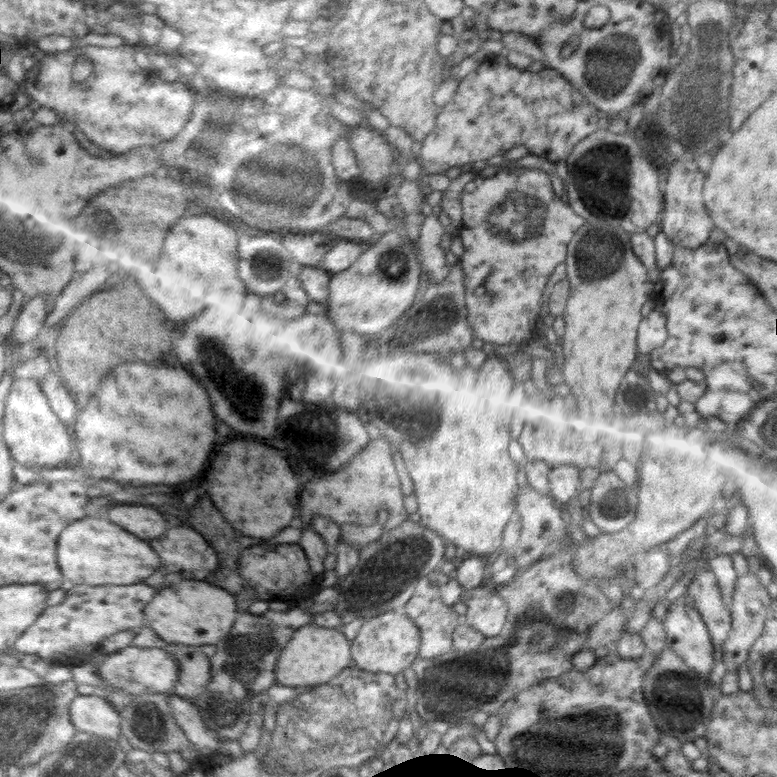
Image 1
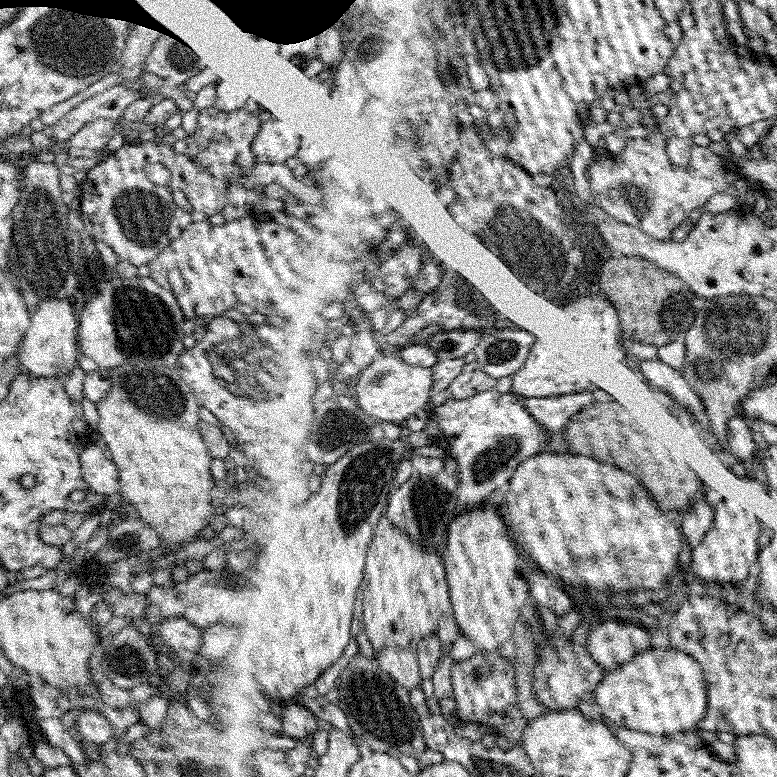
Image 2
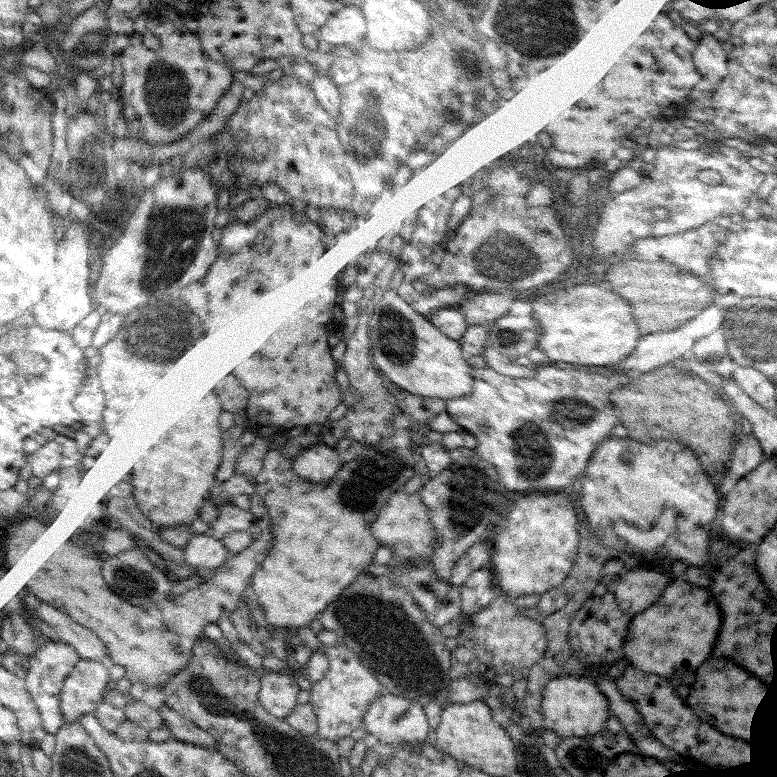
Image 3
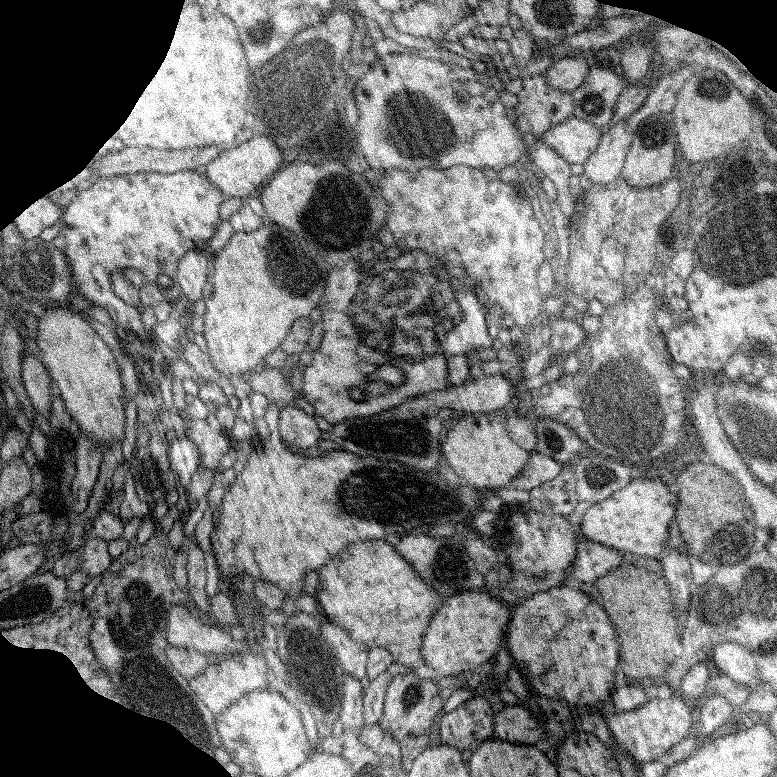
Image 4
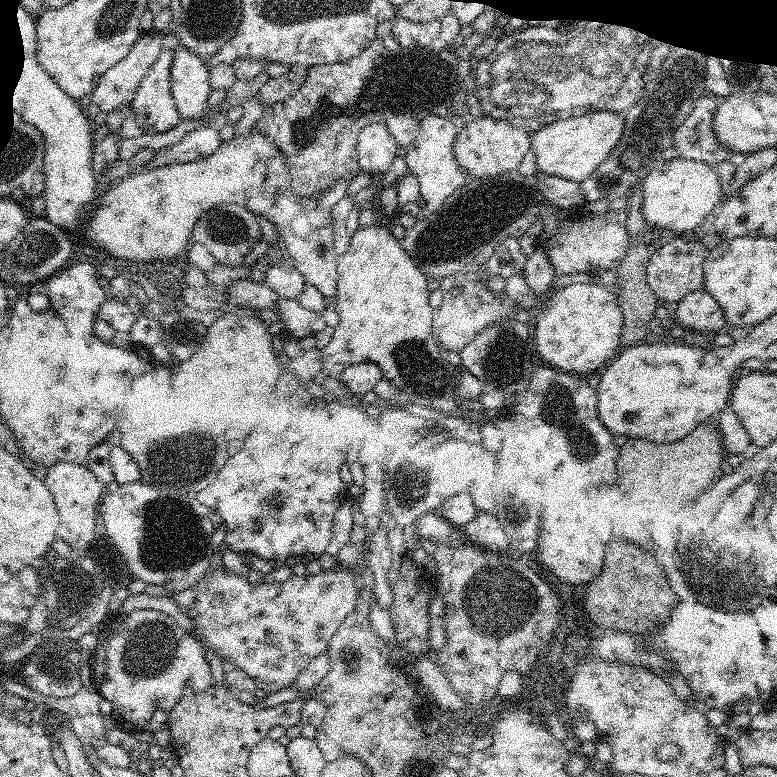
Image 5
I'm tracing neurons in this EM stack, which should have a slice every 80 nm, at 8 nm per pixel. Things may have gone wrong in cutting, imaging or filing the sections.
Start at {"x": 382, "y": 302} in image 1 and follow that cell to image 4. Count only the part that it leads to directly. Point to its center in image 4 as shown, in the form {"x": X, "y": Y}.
{"x": 485, "y": 457}

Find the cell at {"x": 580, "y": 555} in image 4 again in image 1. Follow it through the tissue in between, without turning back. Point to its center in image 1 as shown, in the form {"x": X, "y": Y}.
{"x": 176, "y": 304}

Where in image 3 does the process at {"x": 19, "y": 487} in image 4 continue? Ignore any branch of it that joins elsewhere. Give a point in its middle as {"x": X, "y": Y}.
{"x": 11, "y": 692}

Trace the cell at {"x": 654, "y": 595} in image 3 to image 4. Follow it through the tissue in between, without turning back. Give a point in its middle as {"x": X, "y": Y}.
{"x": 513, "y": 724}

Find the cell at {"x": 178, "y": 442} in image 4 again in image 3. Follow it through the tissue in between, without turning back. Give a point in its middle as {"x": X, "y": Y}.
{"x": 206, "y": 552}

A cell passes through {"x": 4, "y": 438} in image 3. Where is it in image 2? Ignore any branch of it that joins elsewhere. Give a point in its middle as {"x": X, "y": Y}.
{"x": 41, "y": 433}

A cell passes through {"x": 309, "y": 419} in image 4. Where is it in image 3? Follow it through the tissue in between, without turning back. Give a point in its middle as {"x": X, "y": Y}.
{"x": 318, "y": 463}

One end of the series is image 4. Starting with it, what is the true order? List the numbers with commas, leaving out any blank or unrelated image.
4, 2, 1, 5, 3

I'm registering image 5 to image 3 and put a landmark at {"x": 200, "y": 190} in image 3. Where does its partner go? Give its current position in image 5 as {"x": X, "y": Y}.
{"x": 194, "y": 575}

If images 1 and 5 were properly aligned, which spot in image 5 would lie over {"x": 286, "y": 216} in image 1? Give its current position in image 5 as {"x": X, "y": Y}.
{"x": 492, "y": 566}

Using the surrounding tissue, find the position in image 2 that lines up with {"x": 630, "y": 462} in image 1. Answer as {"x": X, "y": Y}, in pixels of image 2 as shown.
{"x": 107, "y": 619}

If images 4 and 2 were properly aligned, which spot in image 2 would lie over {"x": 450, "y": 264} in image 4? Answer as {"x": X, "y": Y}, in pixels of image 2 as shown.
{"x": 241, "y": 312}

